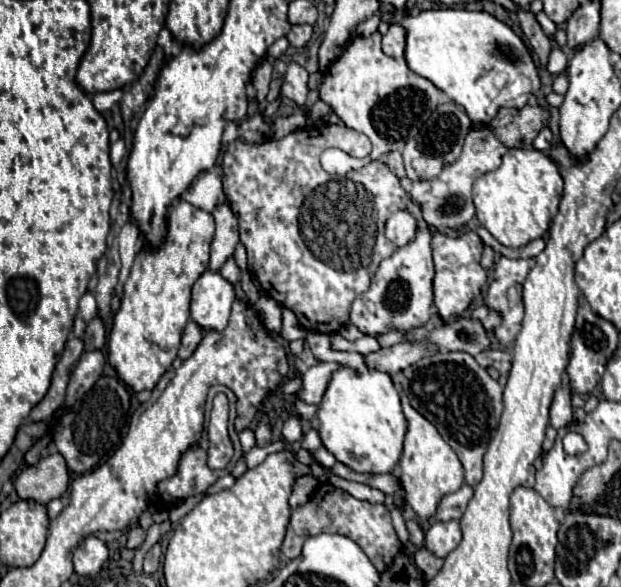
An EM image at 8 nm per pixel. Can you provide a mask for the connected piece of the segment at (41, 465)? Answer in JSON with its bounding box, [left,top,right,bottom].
[16,454,70,504]

